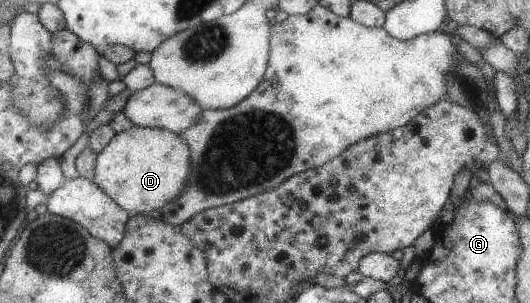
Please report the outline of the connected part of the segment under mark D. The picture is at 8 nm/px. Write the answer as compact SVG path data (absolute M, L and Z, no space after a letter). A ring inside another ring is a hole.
M132 126L129 130L115 132L109 143L97 153L90 181L130 215L145 215L174 201L182 193L190 167L189 148L177 134L158 128Z

